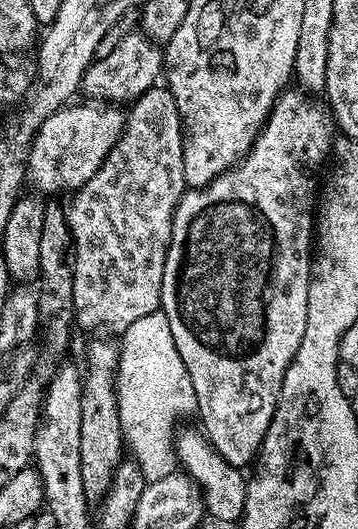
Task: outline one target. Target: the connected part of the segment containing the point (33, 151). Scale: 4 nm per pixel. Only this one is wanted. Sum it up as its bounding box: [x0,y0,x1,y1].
[26,103,125,195]

